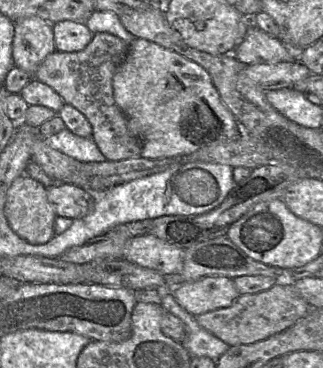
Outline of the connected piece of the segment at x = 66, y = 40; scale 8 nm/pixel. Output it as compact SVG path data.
M63 20L52 24L56 50L78 52L92 40L94 33L83 21Z

